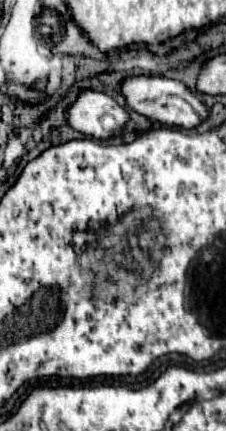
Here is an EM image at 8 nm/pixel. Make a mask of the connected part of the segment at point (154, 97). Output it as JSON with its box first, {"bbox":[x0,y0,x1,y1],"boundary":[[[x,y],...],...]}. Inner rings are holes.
{"bbox":[120,76,208,128],"boundary":[[[134,76],[134,78],[124,78],[120,82],[120,88],[122,88],[122,96],[126,98],[128,106],[134,112],[154,122],[162,122],[168,126],[180,126],[180,128],[194,128],[208,116],[208,108],[194,96],[192,90],[188,90],[178,80],[168,80],[162,76]]]}

